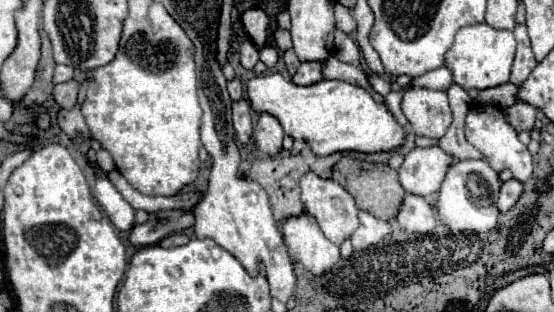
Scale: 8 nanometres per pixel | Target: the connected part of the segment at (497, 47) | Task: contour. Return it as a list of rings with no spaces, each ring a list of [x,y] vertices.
[[[478,23],[464,27],[456,33],[454,45],[444,55],[444,67],[452,71],[452,79],[462,89],[488,89],[498,87],[502,83],[508,83],[510,69],[516,53],[516,41],[512,31],[500,31],[490,27],[488,23]]]

